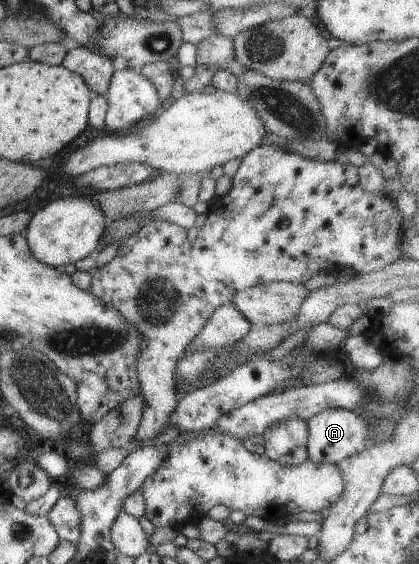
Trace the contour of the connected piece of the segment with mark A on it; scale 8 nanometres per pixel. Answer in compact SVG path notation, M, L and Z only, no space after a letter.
M326 408L311 415L306 420L307 440L306 451L307 458L312 463L334 464L340 463L342 459L346 459L352 453L360 453L366 447L374 447L384 443L386 439L390 439L390 435L396 429L395 421L380 421L378 425L374 425L372 429L368 427L368 421L364 415L358 415L354 410L344 408Z

